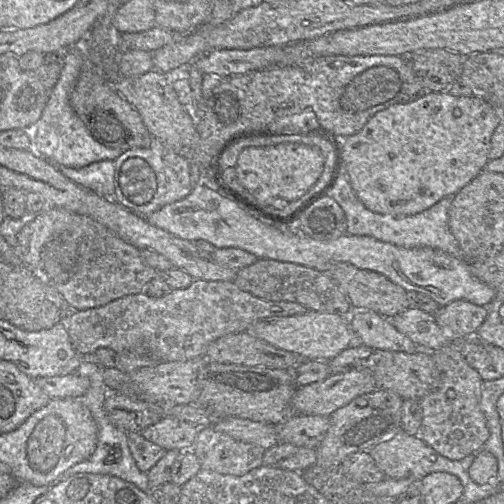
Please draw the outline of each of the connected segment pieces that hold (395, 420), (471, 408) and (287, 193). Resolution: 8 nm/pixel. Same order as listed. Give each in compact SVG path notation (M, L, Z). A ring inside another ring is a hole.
M378 390L357 397L332 413L326 436L316 448L316 464L323 468L340 468L344 459L351 454L370 451L402 431L403 400L392 391Z
M466 339L454 340L453 344L432 354L440 372L440 386L419 401L423 417L418 436L437 454L449 460L459 461L479 452L490 433L480 408L483 380L465 360L462 344L459 342L464 342Z
M298 143L247 147L240 153L235 169L238 182L253 199L263 202L292 200L303 196L315 184L324 169L323 155L316 147Z

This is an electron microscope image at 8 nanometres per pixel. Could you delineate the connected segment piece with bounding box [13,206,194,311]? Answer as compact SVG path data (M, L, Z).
M48 206L27 223L19 232L18 244L13 248L25 267L39 274L46 283L53 285L70 307L77 311L105 306L126 295L144 292L148 283L157 276L161 276L172 290L185 289L194 280L179 268L155 270L142 260L138 248L125 242L102 224L88 216L55 206Z

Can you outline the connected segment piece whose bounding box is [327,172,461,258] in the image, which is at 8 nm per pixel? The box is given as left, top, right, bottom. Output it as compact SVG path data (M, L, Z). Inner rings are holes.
M342 172L327 194L345 213L347 234L372 236L382 242L403 248L430 247L461 258L461 249L449 226L449 208L452 197L445 197L427 210L411 216L392 216L368 210L358 199L346 174Z

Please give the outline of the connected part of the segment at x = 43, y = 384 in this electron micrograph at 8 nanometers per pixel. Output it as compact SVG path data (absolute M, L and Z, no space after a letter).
M78 372L35 378L35 381L51 398L82 398L90 386L89 379Z

